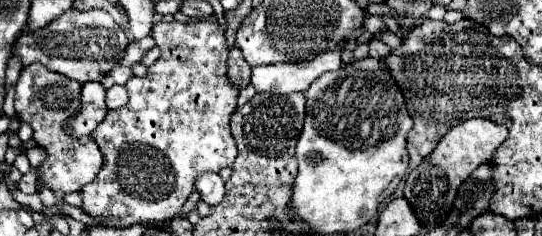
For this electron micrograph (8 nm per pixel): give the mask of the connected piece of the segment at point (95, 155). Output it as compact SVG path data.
M42 63L24 67L16 83L16 115L22 123L28 123L32 127L32 139L40 149L46 151L46 159L36 169L36 187L52 189L56 199L64 199L66 193L80 191L84 185L92 183L104 165L104 157L96 141L92 137L72 137L66 127L70 117L74 117L82 107L80 91L82 83L76 83L66 75L48 71Z

